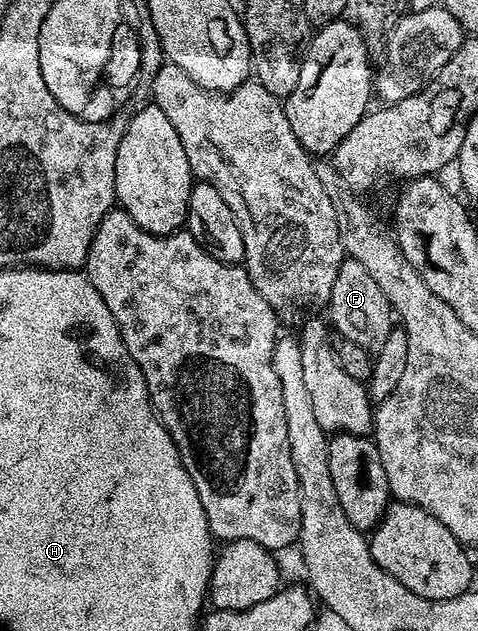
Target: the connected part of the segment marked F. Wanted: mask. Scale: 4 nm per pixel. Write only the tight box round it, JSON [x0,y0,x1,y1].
[328,258,392,353]

